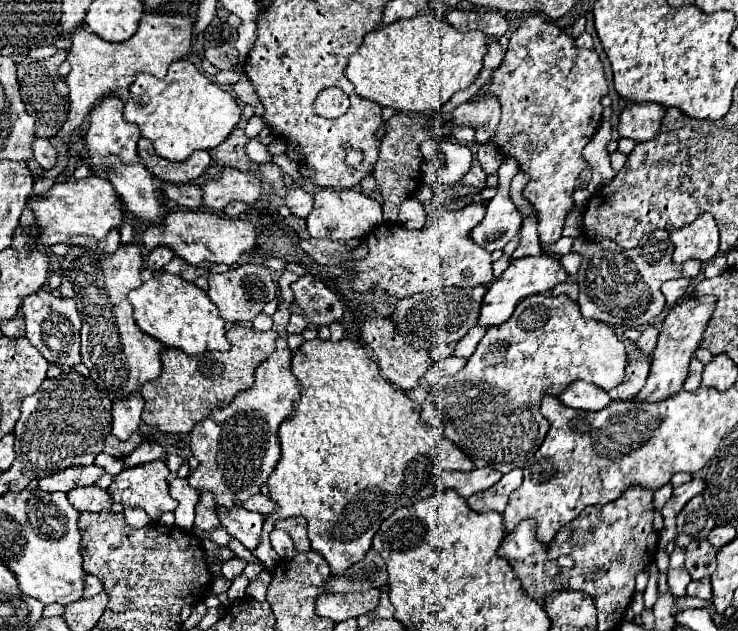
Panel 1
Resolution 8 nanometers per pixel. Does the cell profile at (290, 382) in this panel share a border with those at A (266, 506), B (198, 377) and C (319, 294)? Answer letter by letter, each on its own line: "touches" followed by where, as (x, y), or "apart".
A: touches (249, 497)
B: touches (243, 390)
C: touches (291, 288)

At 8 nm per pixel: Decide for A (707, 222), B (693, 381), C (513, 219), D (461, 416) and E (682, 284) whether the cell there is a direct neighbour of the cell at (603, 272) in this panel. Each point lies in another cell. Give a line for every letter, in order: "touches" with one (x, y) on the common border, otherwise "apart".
A: touches (673, 252)
B: apart
C: apart
D: touches (590, 318)
E: touches (666, 281)

